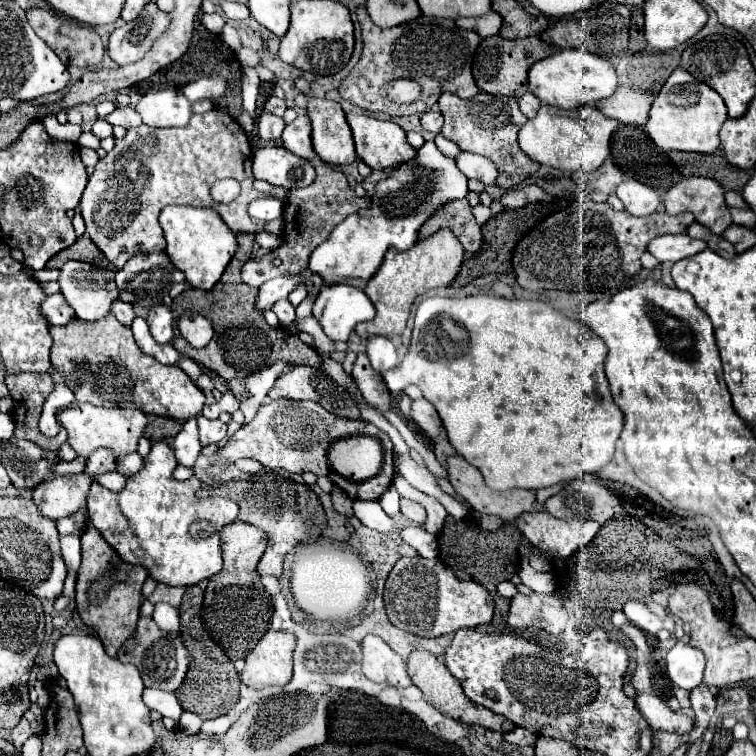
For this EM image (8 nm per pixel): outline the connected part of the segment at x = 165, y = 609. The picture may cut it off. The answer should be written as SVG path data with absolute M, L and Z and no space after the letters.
M155 604L153 620L161 630L165 630L169 634L179 632L179 612L169 604Z

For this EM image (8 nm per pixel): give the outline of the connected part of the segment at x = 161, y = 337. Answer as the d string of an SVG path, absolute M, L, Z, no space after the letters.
M157 304L149 310L147 316L147 324L151 330L151 336L155 338L155 342L159 344L167 344L173 340L175 336L175 320L171 316L171 310L163 304Z

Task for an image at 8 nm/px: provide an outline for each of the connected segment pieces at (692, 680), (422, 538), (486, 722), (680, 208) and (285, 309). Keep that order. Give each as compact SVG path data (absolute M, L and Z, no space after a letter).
M677 642L667 652L665 662L667 662L667 674L677 686L693 690L703 682L705 656L703 652L699 652L699 648L693 648L687 642Z
M407 526L401 530L401 538L411 544L423 558L435 558L437 556L437 538L429 532L425 532L421 526Z
M415 650L415 652L411 652L411 656L409 656L409 676L411 676L413 684L423 692L423 696L425 696L425 700L429 704L433 704L439 712L451 716L457 722L479 724L479 726L483 726L487 730L495 730L495 732L511 732L515 728L511 724L511 720L507 720L507 718L503 718L499 714L493 714L491 710L487 710L483 706L477 706L475 702L467 700L467 696L461 690L461 684L447 672L447 666L437 656L433 656L427 650Z
M685 178L665 194L667 214L691 212L699 224L705 224L713 234L723 234L731 224L723 188L711 178Z
M287 298L277 300L271 310L277 314L277 318L279 318L281 324L291 324L295 320L295 306Z

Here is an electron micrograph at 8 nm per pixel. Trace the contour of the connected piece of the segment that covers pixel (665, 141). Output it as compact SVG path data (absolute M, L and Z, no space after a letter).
M677 68L651 104L645 130L661 150L713 154L719 148L719 128L725 120L727 108L723 98L707 84L697 82L689 72Z

